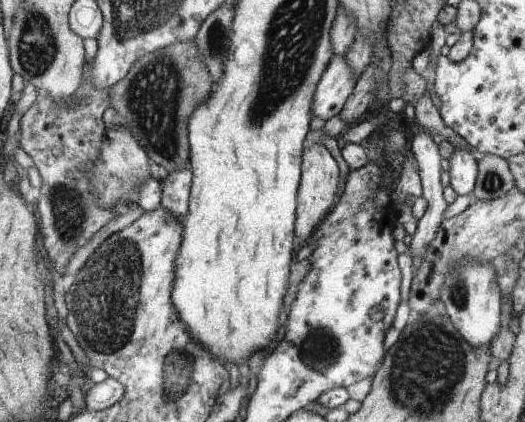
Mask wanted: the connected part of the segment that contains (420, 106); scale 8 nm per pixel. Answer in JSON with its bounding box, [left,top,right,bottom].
[413,93,481,160]

